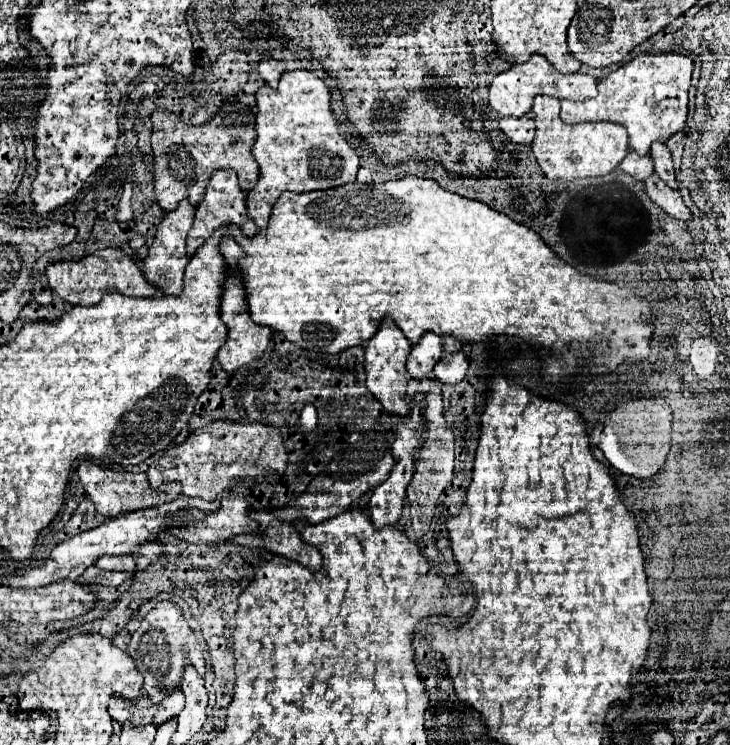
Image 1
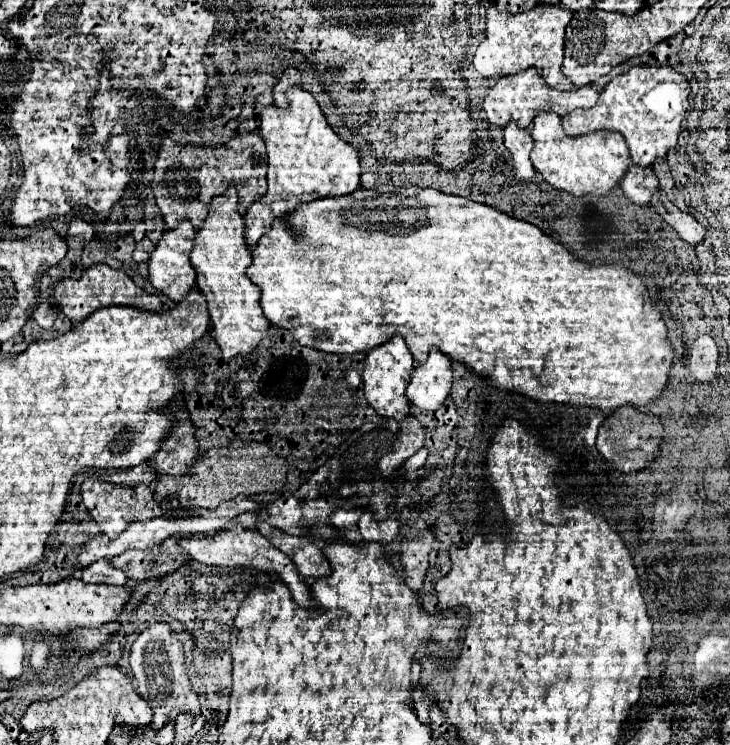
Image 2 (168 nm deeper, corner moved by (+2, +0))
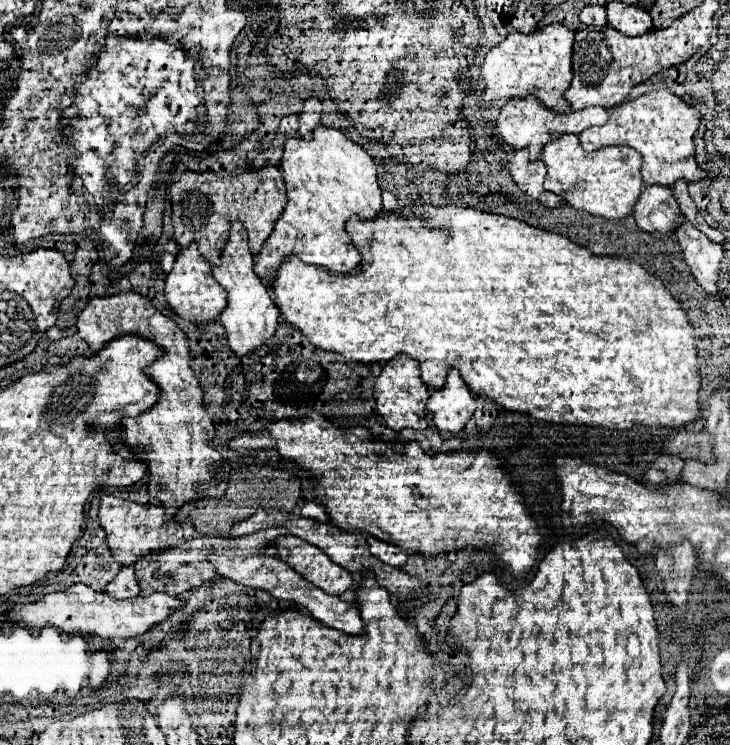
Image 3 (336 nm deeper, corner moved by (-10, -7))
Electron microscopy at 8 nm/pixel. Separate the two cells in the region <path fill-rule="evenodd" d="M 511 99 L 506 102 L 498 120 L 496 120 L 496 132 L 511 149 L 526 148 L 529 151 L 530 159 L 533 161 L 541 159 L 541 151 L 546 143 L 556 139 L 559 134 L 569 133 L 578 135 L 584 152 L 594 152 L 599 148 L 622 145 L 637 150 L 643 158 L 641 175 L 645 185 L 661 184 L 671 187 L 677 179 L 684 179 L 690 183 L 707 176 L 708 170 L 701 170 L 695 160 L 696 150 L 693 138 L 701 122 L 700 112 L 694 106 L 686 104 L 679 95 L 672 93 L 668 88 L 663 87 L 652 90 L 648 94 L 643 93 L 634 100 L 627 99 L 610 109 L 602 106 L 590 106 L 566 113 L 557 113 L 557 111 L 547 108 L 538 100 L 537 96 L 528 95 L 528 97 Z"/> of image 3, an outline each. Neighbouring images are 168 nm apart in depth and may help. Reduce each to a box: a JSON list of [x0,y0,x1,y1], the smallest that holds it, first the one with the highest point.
[[578,87,708,187],[496,95,609,161]]

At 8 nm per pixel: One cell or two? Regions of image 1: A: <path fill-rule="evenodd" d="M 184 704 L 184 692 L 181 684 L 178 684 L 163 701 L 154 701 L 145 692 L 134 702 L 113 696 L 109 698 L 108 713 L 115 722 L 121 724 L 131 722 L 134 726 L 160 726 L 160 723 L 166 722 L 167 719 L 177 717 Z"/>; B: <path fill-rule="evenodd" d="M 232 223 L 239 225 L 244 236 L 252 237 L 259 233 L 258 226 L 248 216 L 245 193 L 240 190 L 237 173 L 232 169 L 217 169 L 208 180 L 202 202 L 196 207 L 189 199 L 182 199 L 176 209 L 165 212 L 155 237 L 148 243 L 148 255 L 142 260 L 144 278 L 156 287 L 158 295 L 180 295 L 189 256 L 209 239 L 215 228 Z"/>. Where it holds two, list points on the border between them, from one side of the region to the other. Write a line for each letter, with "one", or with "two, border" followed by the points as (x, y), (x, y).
A: one
B: two, border (195, 207), (192, 223), (185, 238), (185, 251), (188, 256)

